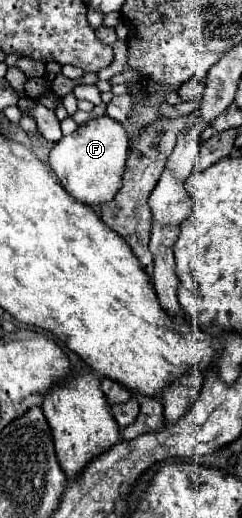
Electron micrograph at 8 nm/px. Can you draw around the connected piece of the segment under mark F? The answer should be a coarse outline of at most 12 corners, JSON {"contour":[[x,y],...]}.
{"contour":[[101,116],[63,136],[49,164],[77,202],[121,188],[129,138]]}

